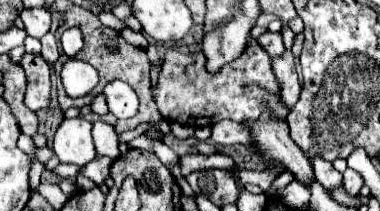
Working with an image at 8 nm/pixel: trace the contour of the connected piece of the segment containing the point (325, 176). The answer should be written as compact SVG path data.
M311 159L311 163L313 163L313 169L315 169L317 181L325 189L339 189L339 187L343 187L343 175L339 171L335 171L331 163L327 163L323 159Z

